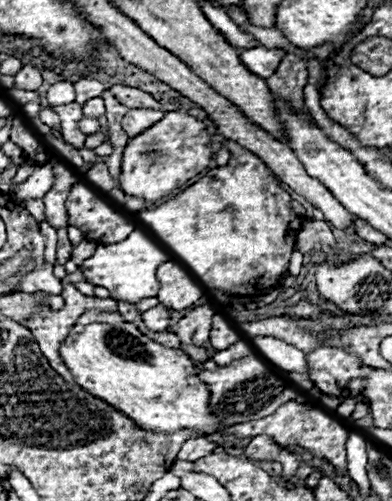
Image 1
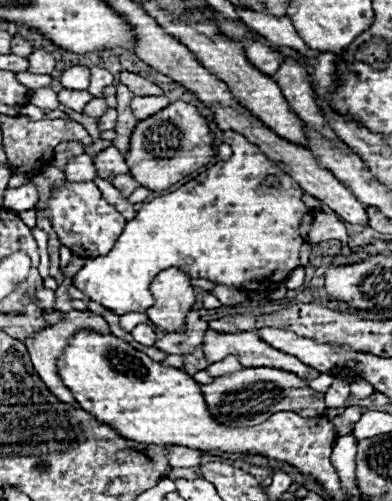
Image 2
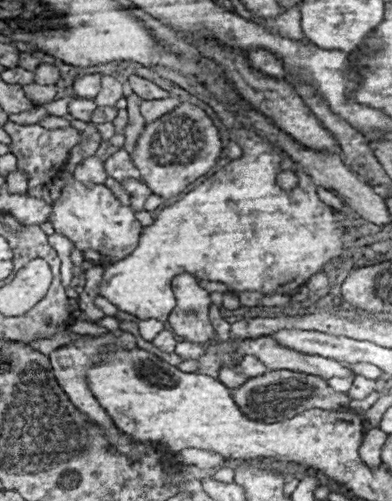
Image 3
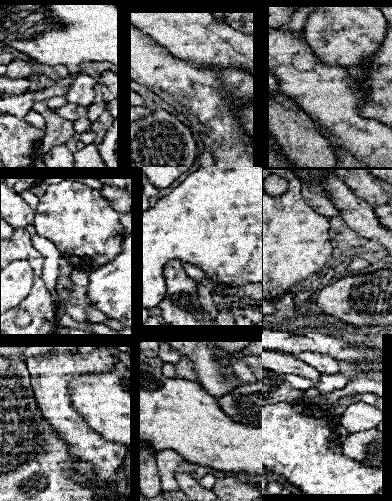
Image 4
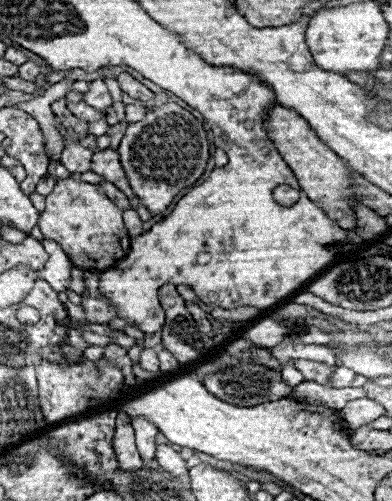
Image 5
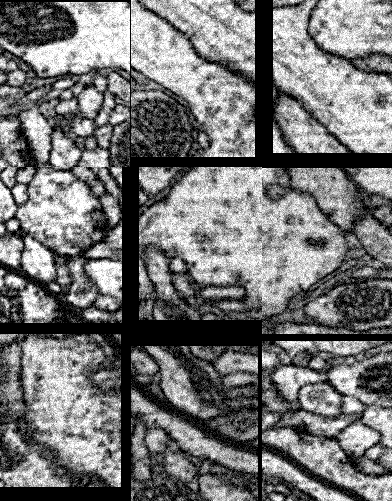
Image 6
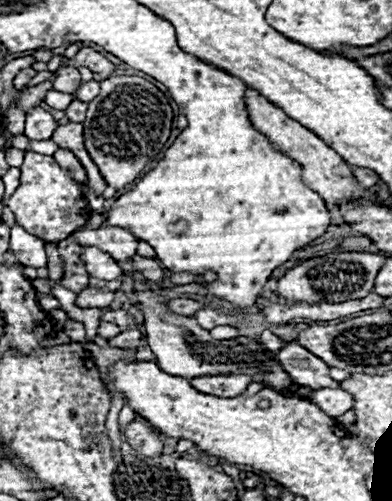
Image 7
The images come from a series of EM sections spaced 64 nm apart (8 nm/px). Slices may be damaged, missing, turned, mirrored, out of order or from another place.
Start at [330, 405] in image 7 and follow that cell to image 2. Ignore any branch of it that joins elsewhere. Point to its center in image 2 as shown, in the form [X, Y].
[373, 423]

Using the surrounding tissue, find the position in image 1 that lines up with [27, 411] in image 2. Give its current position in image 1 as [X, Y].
[36, 401]

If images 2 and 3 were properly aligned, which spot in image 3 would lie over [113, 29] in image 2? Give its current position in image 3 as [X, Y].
[121, 36]

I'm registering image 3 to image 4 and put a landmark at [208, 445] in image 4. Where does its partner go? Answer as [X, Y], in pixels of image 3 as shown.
[226, 439]

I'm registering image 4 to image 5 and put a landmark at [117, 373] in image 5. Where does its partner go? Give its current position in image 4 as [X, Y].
[105, 367]

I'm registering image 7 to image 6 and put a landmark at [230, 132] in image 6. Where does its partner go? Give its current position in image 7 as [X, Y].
[211, 117]

